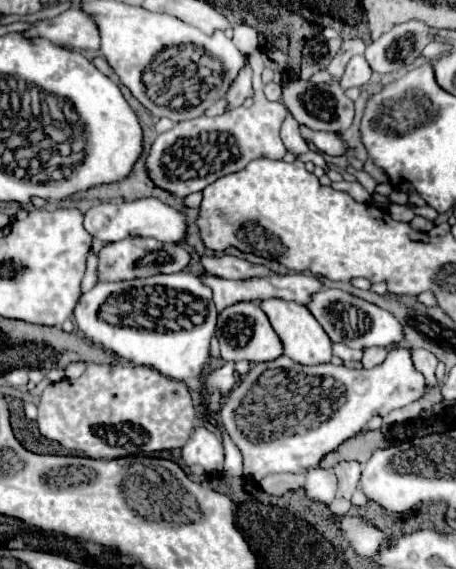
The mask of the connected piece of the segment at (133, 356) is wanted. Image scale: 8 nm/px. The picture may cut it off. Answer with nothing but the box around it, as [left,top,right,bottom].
[75,272,217,392]

